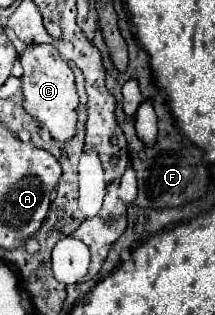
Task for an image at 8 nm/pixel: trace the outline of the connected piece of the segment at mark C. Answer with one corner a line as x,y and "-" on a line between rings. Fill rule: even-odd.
27,45
21,53
21,65
23,65
23,95
25,95
25,109
29,115
33,115
37,121
45,123
51,137
57,141
69,141
75,135
75,123
77,123
77,91
75,91
75,77
69,69
67,61
59,55
59,51
53,45

